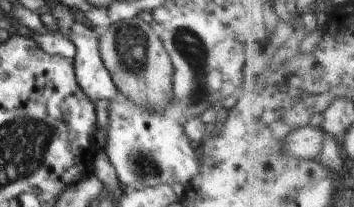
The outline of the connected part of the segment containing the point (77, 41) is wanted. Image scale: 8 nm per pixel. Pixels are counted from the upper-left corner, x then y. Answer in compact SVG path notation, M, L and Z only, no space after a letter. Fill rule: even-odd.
M75 21L71 26L71 42L77 52L74 57L75 76L79 86L95 104L97 100L115 100L119 90L105 68L98 48L98 34L91 27Z

